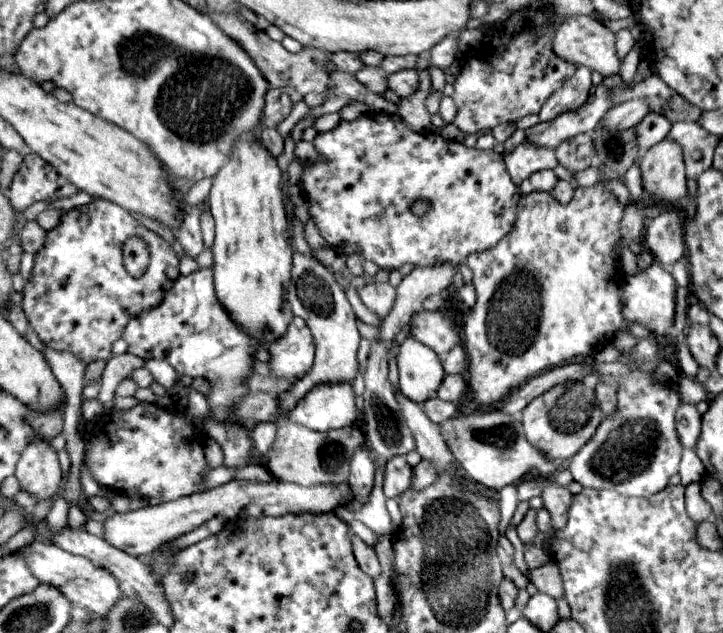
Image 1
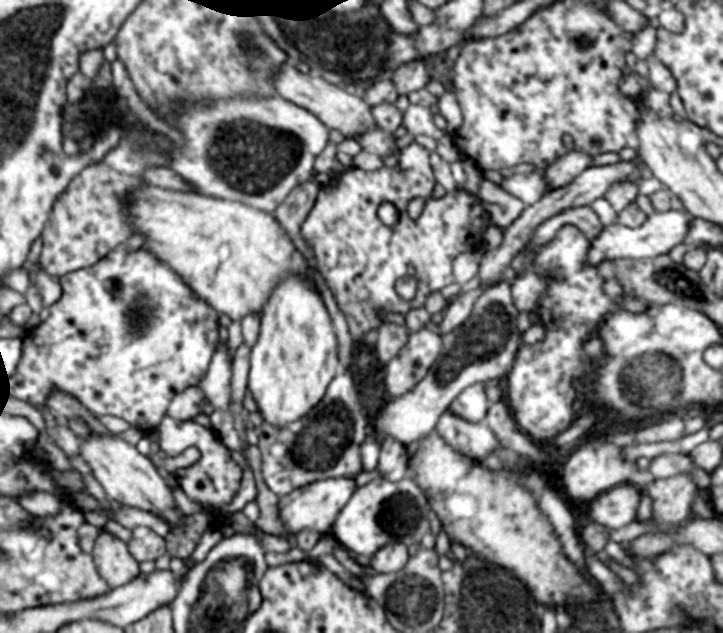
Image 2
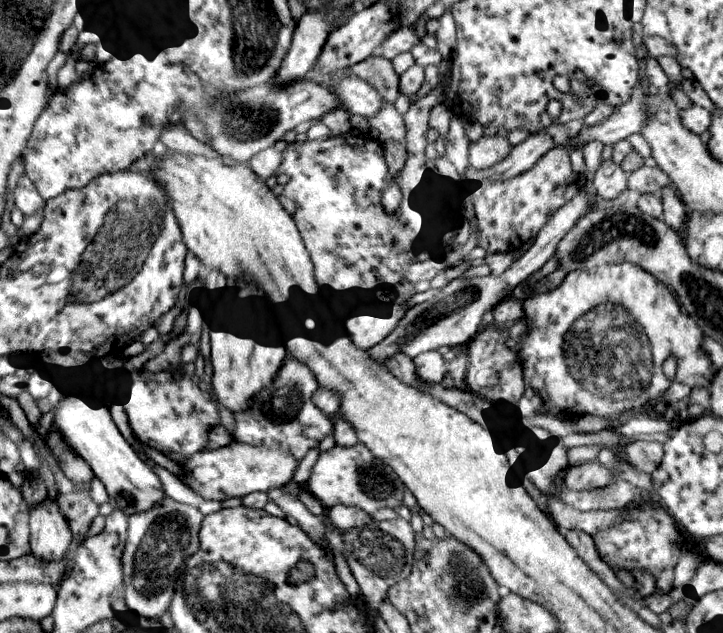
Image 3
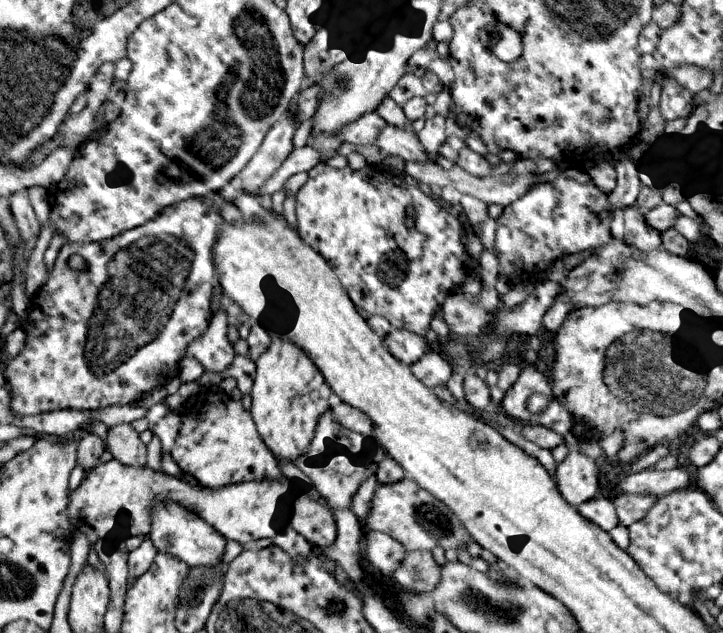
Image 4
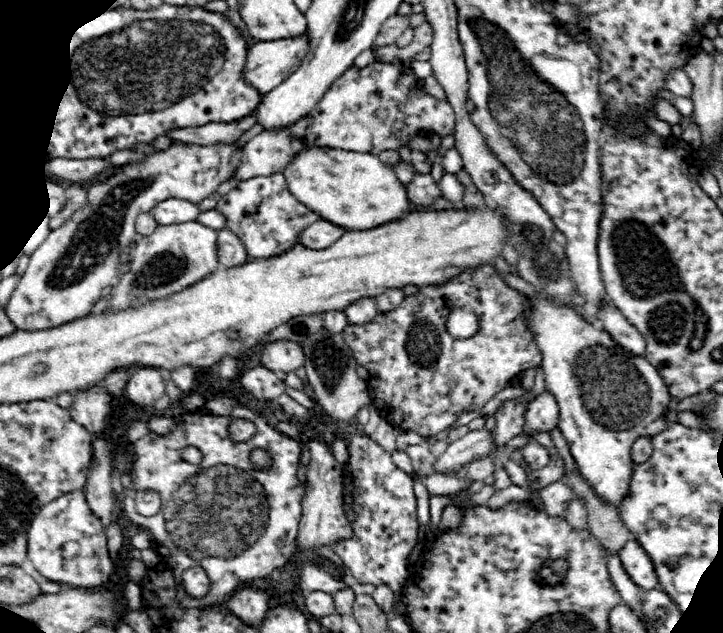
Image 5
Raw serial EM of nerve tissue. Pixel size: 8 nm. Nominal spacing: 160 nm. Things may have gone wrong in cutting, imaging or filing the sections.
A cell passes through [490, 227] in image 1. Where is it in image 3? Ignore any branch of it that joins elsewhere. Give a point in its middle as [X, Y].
[329, 186]

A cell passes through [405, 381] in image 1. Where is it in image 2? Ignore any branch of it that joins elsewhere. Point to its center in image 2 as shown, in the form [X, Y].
[471, 404]

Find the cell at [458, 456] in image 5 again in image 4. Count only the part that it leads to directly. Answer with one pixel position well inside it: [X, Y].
[392, 141]

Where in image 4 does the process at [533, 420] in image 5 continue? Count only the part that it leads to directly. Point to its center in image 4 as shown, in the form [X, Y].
[365, 131]

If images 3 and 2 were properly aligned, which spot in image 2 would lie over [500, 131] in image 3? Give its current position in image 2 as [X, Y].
[514, 169]

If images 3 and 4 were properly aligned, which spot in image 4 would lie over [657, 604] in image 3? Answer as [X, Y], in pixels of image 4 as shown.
[701, 599]

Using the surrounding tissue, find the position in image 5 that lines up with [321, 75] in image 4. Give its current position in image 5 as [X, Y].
[642, 387]

